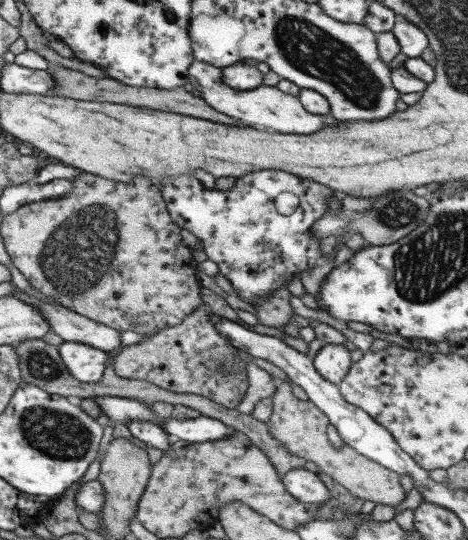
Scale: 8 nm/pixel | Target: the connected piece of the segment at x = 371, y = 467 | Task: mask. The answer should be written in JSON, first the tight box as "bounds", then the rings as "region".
{"bounds":[266,381,407,508],"region":[[[288,381],[277,383],[276,392],[271,397],[273,410],[266,425],[273,438],[281,442],[293,456],[300,456],[309,464],[316,463],[319,473],[331,476],[335,483],[364,501],[396,508],[405,499],[407,493],[401,487],[399,473],[359,454],[347,444],[340,449],[331,445],[326,431],[329,417],[311,399],[305,401],[295,397]]]}

